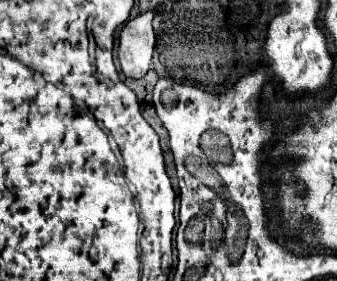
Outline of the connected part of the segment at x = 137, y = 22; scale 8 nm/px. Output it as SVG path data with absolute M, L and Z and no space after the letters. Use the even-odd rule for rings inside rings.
M147 10L125 22L119 32L119 64L127 78L141 80L149 72L155 52L155 32L151 26L155 12Z

